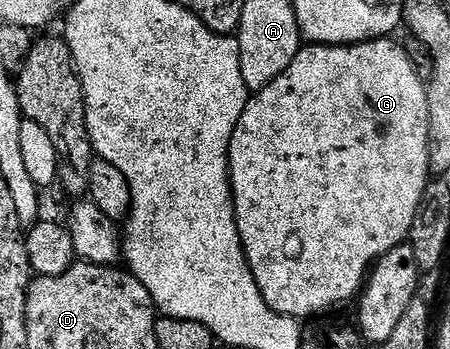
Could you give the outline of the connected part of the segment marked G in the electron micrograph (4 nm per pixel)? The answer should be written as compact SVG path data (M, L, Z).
M384 38L366 40L363 44L308 43L300 47L297 58L289 62L287 69L277 78L273 78L269 86L248 99L245 114L241 114L241 122L237 122L233 130L229 146L229 166L237 230L241 234L253 278L257 278L261 298L265 298L267 305L277 314L304 318L303 316L315 316L334 304L345 303L351 295L354 297L364 287L365 277L375 261L404 243L411 235L413 218L432 175L429 166L429 102L425 81L417 74L402 43L394 44L393 41L394 39Z

